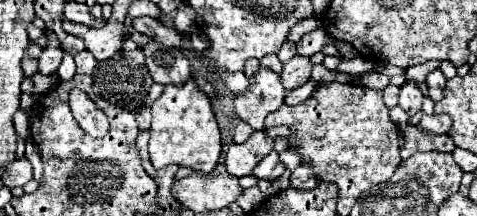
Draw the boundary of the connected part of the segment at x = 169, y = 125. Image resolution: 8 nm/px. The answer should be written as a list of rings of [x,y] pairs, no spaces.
[[[193,77],[187,79],[185,85],[167,85],[161,97],[151,101],[151,139],[149,139],[149,155],[155,169],[161,169],[169,163],[185,165],[201,173],[211,173],[217,165],[221,153],[221,137],[219,127],[211,109],[209,99],[203,91],[199,91]]]

